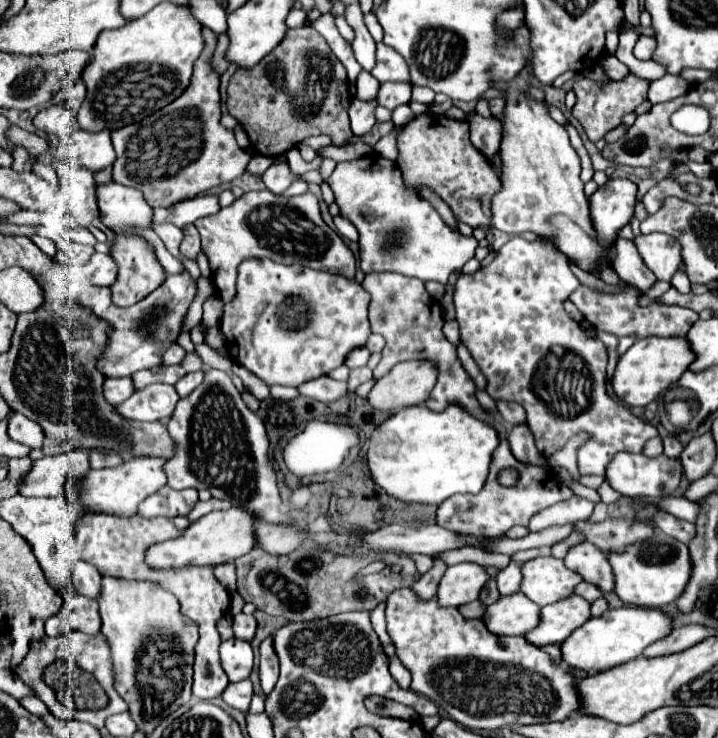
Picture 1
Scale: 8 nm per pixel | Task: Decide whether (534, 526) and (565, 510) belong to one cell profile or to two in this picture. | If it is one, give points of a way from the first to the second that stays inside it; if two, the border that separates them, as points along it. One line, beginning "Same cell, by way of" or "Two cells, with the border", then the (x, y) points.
Same cell, by way of (549, 516)

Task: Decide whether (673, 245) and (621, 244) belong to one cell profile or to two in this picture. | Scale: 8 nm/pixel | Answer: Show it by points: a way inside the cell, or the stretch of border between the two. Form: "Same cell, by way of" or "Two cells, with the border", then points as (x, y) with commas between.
Two cells, with the border (634, 241), (642, 261), (656, 276), (657, 280)

